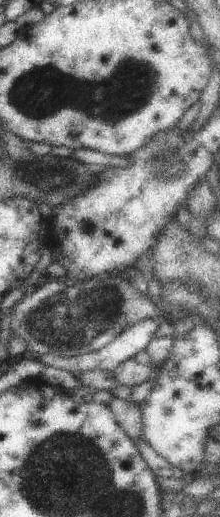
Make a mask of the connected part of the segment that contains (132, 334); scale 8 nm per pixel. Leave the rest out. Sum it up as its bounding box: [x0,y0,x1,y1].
[38,318,159,375]

